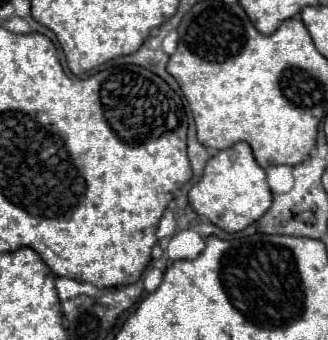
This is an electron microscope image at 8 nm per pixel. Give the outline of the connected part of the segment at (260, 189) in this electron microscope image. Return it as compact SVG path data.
M238 142L208 160L202 178L188 192L188 202L198 216L208 218L224 232L240 232L270 208L272 194L266 184L266 172L254 160L252 148L246 142Z

